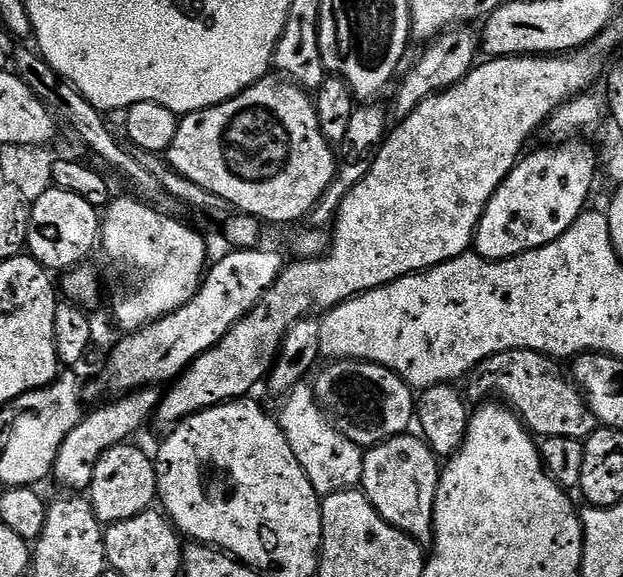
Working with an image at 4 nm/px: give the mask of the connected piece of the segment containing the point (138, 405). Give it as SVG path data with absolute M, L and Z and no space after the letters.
M156 387L138 388L135 392L127 392L110 399L113 400L110 404L95 409L90 416L89 413L82 415L71 434L63 438L63 446L59 446L59 454L53 463L52 479L57 479L70 493L84 493L91 486L95 466L99 466L103 454L126 443L148 420L152 421L162 399L162 393Z

